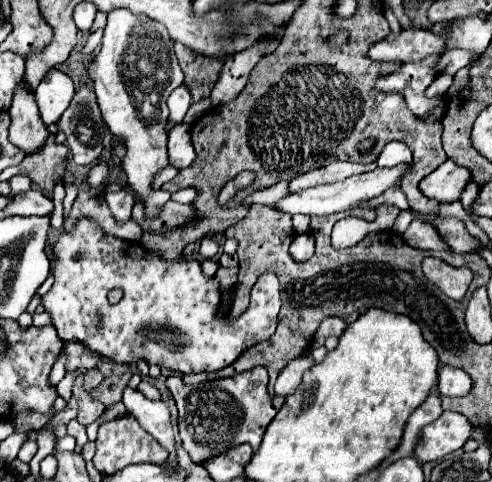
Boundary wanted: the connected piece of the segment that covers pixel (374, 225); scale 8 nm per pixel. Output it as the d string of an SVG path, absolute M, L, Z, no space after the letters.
M383 204L383 206L377 206L377 216L371 224L371 232L385 232L385 230L391 230L397 214L399 214L399 208L393 206L393 204Z

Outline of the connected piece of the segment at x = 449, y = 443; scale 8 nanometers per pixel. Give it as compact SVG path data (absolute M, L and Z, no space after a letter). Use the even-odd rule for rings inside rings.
M443 412L431 426L423 430L421 444L419 448L415 448L415 456L421 464L431 460L441 460L449 452L463 448L471 432L473 426L463 414Z

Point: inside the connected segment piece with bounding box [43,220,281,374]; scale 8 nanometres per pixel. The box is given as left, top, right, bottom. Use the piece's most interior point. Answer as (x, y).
(167, 316)

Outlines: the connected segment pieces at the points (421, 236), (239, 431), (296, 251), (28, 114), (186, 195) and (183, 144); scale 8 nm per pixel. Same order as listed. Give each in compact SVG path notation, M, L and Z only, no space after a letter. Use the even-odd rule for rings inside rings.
M413 220L409 224L407 232L403 234L403 240L411 244L413 248L421 248L421 250L445 250L447 248L439 232L435 232L431 224L421 222L421 220Z
M263 366L241 372L239 376L219 378L197 386L183 384L181 376L167 376L167 388L177 402L183 448L191 460L199 464L245 442L259 448L269 422L285 402L283 396L267 394L267 370Z
M297 234L291 244L291 256L297 262L305 262L315 252L315 240L311 234Z
M19 82L19 88L15 88L9 114L11 114L9 140L15 146L29 154L45 144L49 132L43 120L39 120L35 92L27 92L27 88L23 88L23 82Z
M181 188L181 190L171 194L171 200L181 202L181 204L191 204L195 200L195 196L199 196L197 188Z
M175 124L169 130L169 162L183 170L195 160L195 150L189 136L189 124Z

